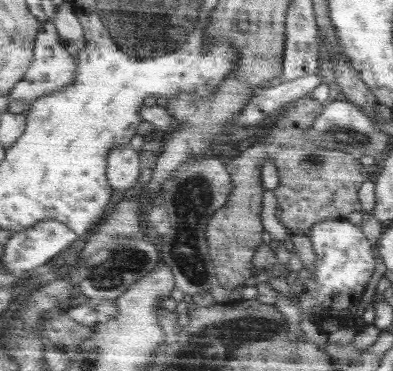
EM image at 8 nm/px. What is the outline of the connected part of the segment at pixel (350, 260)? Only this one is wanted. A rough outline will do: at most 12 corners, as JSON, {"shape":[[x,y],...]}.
{"shape":[[345,218],[307,235],[313,270],[297,273],[298,298],[281,297],[290,337],[312,321],[344,316],[374,274],[366,236]]}

